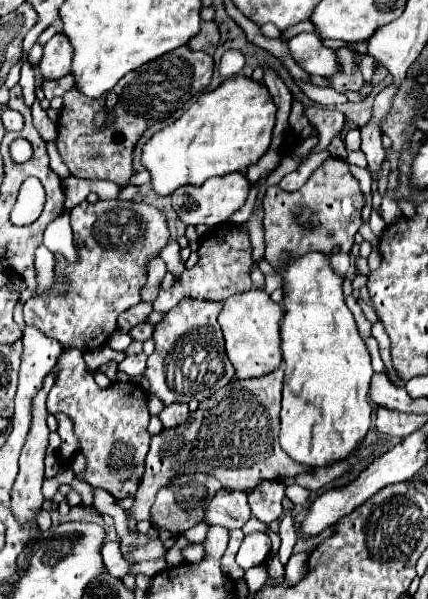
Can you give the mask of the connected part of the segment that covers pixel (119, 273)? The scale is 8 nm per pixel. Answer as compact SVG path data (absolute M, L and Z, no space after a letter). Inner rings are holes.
M97 201L79 203L69 211L73 241L79 261L69 265L55 255L55 271L71 281L67 297L45 295L31 297L25 303L25 323L57 339L63 349L103 347L117 329L117 317L141 301L139 291L145 285L145 265L169 241L165 215L151 205L137 201Z

